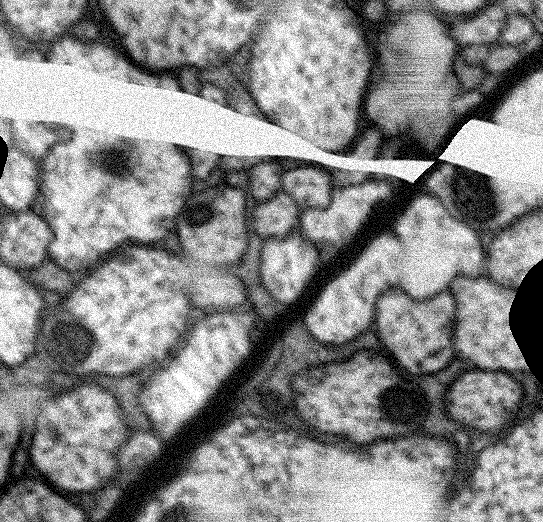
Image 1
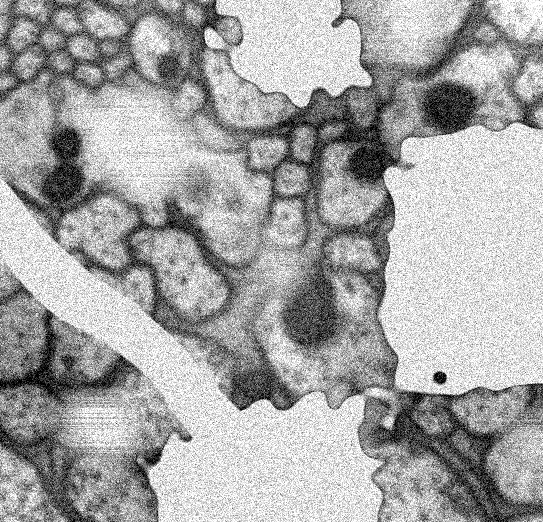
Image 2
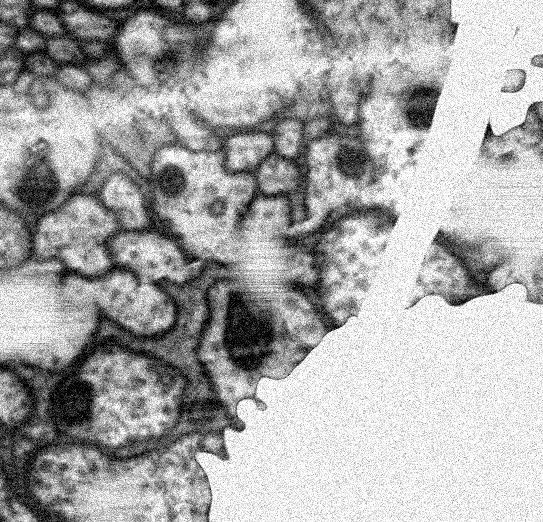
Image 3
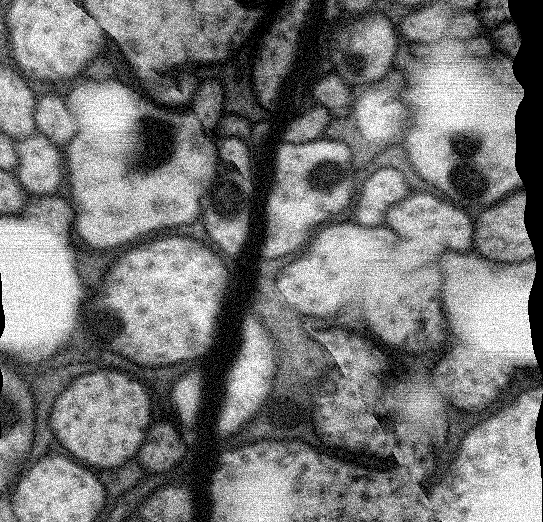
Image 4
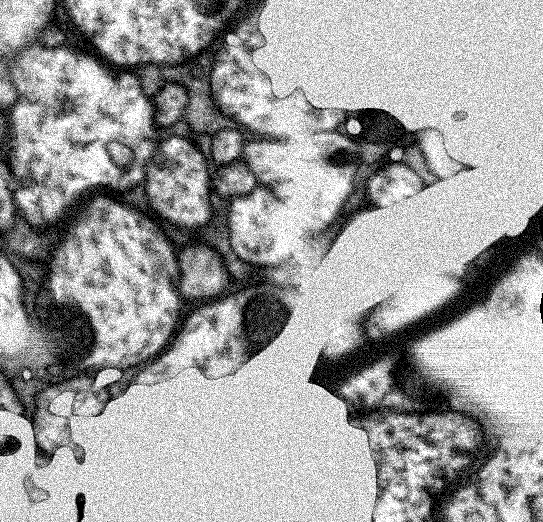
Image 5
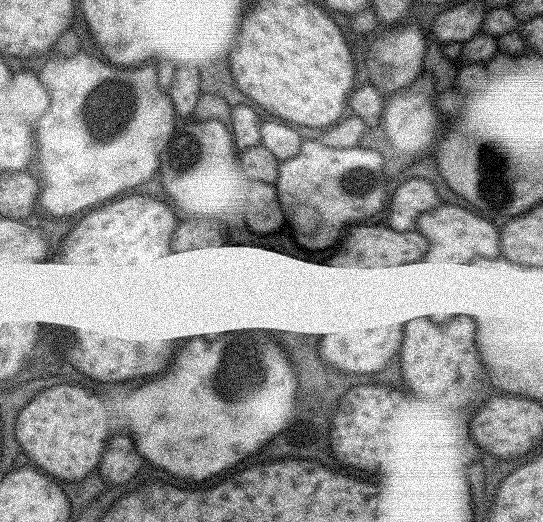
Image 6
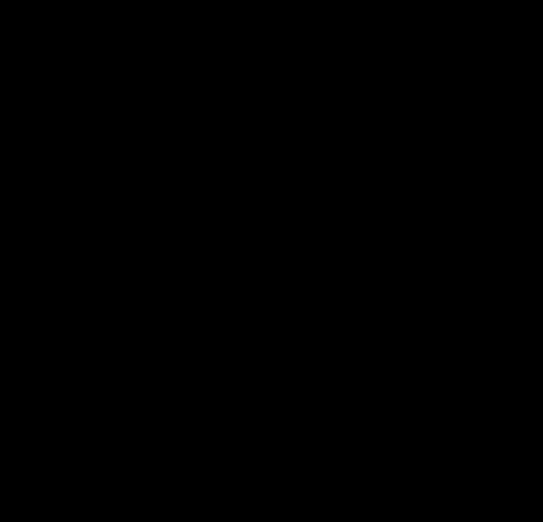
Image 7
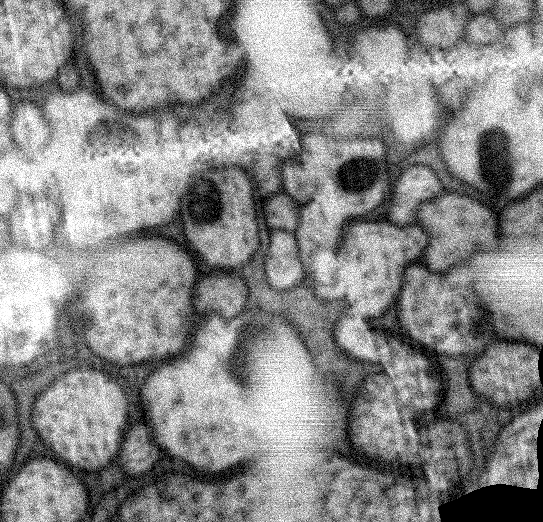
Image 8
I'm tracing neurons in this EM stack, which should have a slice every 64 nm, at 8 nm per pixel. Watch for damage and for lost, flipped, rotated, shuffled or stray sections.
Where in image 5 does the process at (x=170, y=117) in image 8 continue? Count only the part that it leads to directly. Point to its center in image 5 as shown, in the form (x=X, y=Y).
(x=151, y=79)

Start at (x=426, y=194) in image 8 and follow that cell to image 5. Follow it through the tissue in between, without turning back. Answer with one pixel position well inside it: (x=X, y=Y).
(x=392, y=189)

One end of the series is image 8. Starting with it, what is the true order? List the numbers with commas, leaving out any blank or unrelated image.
8, 6, 4, 2, 3, 1, 5

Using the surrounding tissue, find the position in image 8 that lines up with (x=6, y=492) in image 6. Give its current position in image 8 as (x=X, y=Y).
(x=23, y=481)

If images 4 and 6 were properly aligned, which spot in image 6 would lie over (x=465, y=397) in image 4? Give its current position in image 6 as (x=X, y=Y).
(x=501, y=445)

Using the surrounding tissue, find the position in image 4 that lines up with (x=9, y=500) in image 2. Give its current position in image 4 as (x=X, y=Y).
(x=493, y=471)

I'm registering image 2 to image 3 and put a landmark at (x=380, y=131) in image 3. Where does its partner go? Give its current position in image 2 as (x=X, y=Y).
(x=402, y=130)

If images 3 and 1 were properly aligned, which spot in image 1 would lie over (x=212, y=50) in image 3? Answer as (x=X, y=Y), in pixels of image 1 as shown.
(x=364, y=51)

